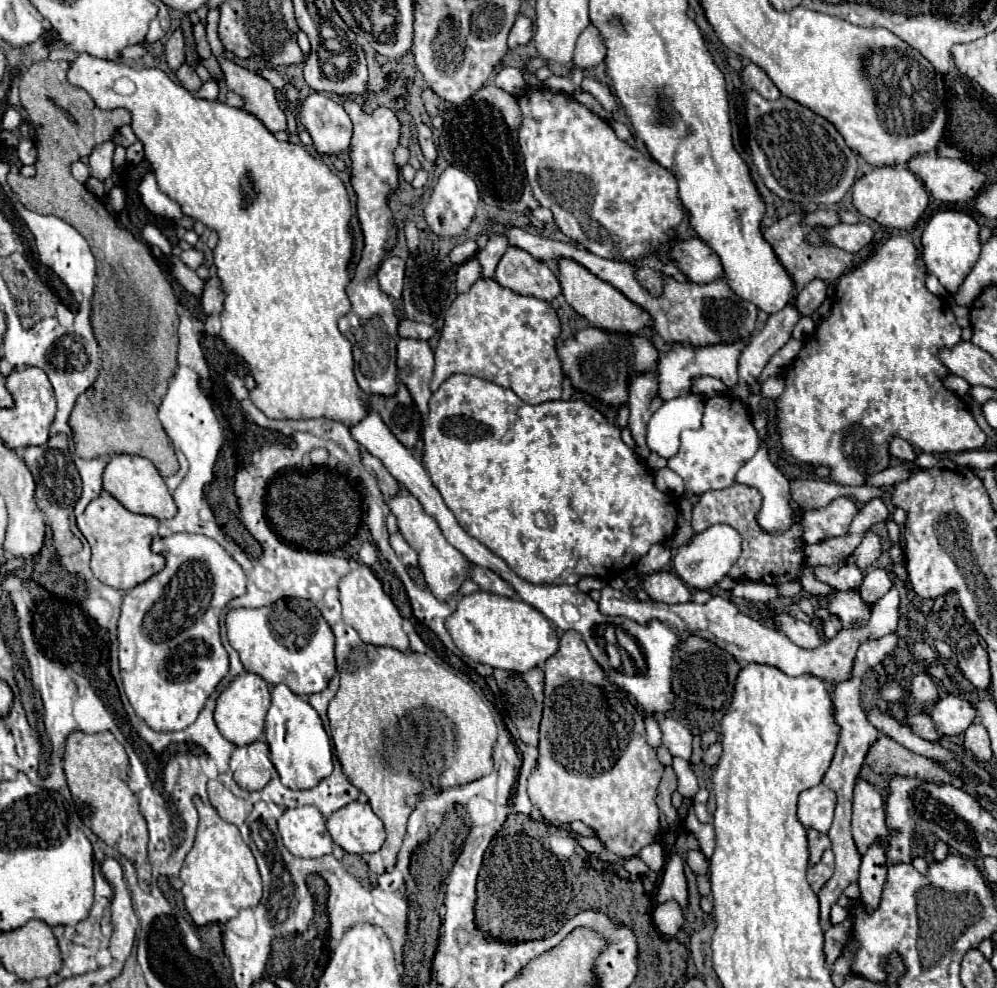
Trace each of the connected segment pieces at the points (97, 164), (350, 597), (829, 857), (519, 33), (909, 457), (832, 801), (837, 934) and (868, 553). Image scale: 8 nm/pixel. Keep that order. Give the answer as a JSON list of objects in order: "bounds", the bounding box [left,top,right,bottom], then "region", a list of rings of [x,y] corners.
[{"bounds":[90,141,114,181],"region":[[[106,141],[94,147],[90,155],[90,175],[106,181],[112,175],[112,159],[114,159],[114,143]]]},{"bounds":[338,565,408,653],"region":[[[354,565],[354,569],[346,577],[342,577],[338,589],[340,589],[344,623],[354,627],[364,643],[388,645],[404,653],[408,651],[408,635],[402,629],[402,615],[398,613],[392,599],[384,593],[382,583],[368,565]]]},{"bounds":[808,849,834,893],"region":[[[828,849],[828,851],[824,851],[820,863],[816,863],[808,869],[808,883],[810,883],[812,891],[818,893],[832,875],[834,875],[834,853]]]},{"bounds":[508,15,532,49],"region":[[[518,15],[510,37],[508,37],[508,47],[510,49],[518,49],[522,45],[526,45],[532,39],[532,19],[526,15]]]},{"bounds":[888,437,916,461],"region":[[[892,437],[888,447],[890,447],[890,453],[902,461],[914,461],[914,457],[916,457],[916,451],[912,449],[912,445],[908,441],[904,441],[902,437]]]},{"bounds":[798,783,836,833],"region":[[[820,783],[800,793],[798,819],[804,827],[812,827],[820,833],[826,833],[832,825],[834,807],[836,807],[836,793]]]},{"bounds":[824,917,852,965],"region":[[[848,917],[844,923],[840,923],[840,925],[830,925],[828,929],[826,929],[826,933],[824,933],[824,955],[826,955],[826,961],[828,961],[828,965],[832,965],[838,957],[840,957],[840,953],[842,953],[842,949],[844,949],[844,945],[846,945],[846,941],[848,941],[848,935],[850,935],[850,931],[852,931],[852,919]]]},{"bounds":[854,531,880,569],"region":[[[868,531],[860,543],[860,547],[854,551],[856,563],[860,569],[872,565],[878,557],[880,557],[880,537],[874,535],[872,531]]]}]

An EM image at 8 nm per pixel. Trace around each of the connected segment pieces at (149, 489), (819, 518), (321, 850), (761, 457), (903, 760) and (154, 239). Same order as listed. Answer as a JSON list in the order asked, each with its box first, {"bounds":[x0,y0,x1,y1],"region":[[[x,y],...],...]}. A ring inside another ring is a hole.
[{"bounds":[104,455,178,521],"region":[[[114,455],[112,461],[106,465],[104,471],[104,491],[108,491],[114,499],[118,499],[128,511],[140,513],[140,515],[150,515],[158,521],[172,519],[178,513],[178,507],[158,473],[158,469],[144,457],[138,455]]]},{"bounds":[802,497,858,543],"region":[[[848,497],[834,499],[828,507],[816,511],[804,511],[802,525],[804,525],[804,543],[818,543],[822,539],[844,535],[858,505]]]},{"bounds":[278,807,332,857],"region":[[[316,807],[286,809],[278,819],[278,829],[286,849],[294,857],[322,857],[332,853],[332,837],[324,827],[324,817]]]},{"bounds":[736,409,802,533],"region":[[[760,409],[758,413],[754,413],[752,415],[752,423],[754,423],[758,435],[760,435],[760,449],[756,451],[756,455],[744,467],[740,467],[740,471],[736,473],[736,483],[744,483],[744,485],[750,485],[750,487],[756,487],[762,493],[764,503],[762,503],[762,509],[760,509],[757,515],[757,522],[766,531],[772,531],[772,533],[774,531],[784,531],[784,529],[788,529],[796,521],[796,513],[800,515],[802,509],[800,509],[800,505],[790,495],[790,481],[772,465],[772,461],[768,457],[768,445],[766,445],[768,423],[770,423],[768,411],[766,409]]]},{"bounds":[866,735,962,787],"region":[[[882,735],[872,743],[866,755],[866,765],[874,773],[888,773],[888,775],[914,775],[920,779],[936,781],[936,783],[952,783],[954,787],[962,787],[962,781],[950,775],[946,769],[938,767],[934,761],[916,755],[896,743],[894,739]]]},{"bounds":[142,223,172,255],"region":[[[148,223],[148,225],[142,229],[142,237],[144,237],[144,241],[146,241],[148,245],[156,245],[156,247],[162,249],[164,255],[170,255],[170,249],[172,249],[172,247],[170,247],[168,239],[162,235],[162,231],[160,231],[156,225]]]}]

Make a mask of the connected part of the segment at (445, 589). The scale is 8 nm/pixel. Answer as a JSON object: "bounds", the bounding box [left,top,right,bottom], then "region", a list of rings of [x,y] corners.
{"bounds":[386,489,470,599],"region":[[[402,489],[400,495],[396,495],[394,499],[386,501],[386,503],[388,503],[390,511],[398,519],[398,529],[400,529],[402,537],[418,553],[420,569],[424,573],[424,579],[426,579],[432,595],[436,595],[436,599],[450,599],[454,593],[458,593],[462,589],[462,583],[468,579],[470,561],[456,547],[452,547],[444,539],[438,523],[428,513],[424,513],[424,509],[418,503],[418,499],[412,497],[406,489]]]}

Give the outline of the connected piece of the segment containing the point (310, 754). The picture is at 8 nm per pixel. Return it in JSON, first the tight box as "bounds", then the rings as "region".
{"bounds":[266,683,332,789],"region":[[[282,683],[272,689],[272,705],[266,715],[266,743],[270,747],[270,759],[280,775],[280,781],[290,789],[310,789],[320,779],[324,779],[332,773],[332,743],[330,743],[330,737],[324,729],[318,713],[312,709],[312,705],[304,697],[292,693]]]}

